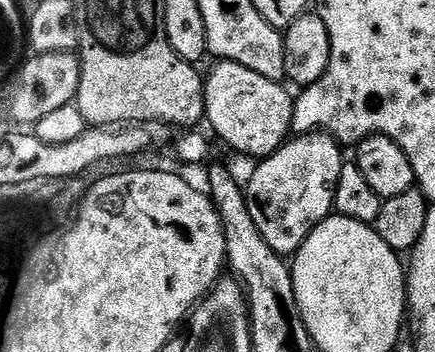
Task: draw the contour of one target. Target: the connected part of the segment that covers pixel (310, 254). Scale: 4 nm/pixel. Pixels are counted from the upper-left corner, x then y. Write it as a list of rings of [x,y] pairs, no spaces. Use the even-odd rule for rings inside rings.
[[[331,213],[323,223],[316,225],[316,229],[312,229],[312,233],[308,233],[304,245],[300,245],[300,249],[292,257],[290,276],[292,285],[296,289],[296,305],[302,315],[399,315],[405,320],[408,315],[408,275],[404,270],[403,260],[401,263],[398,259],[401,259],[399,252],[389,247],[371,224],[352,221],[343,215]]]

